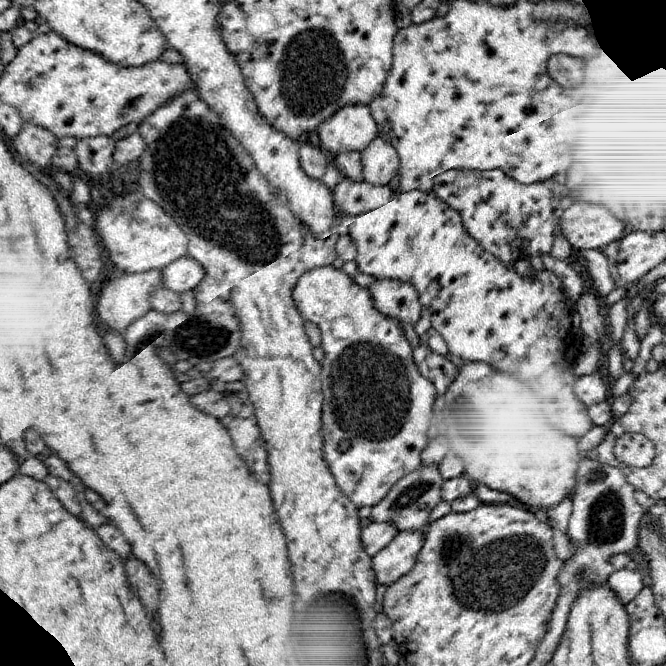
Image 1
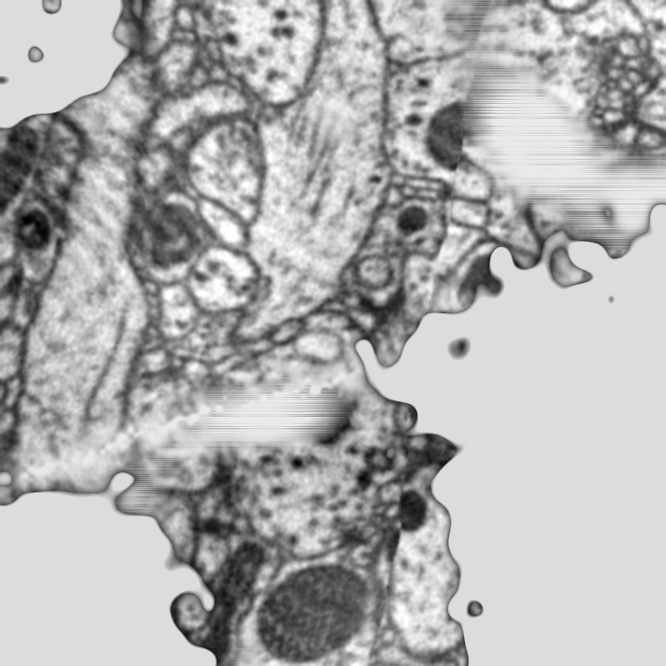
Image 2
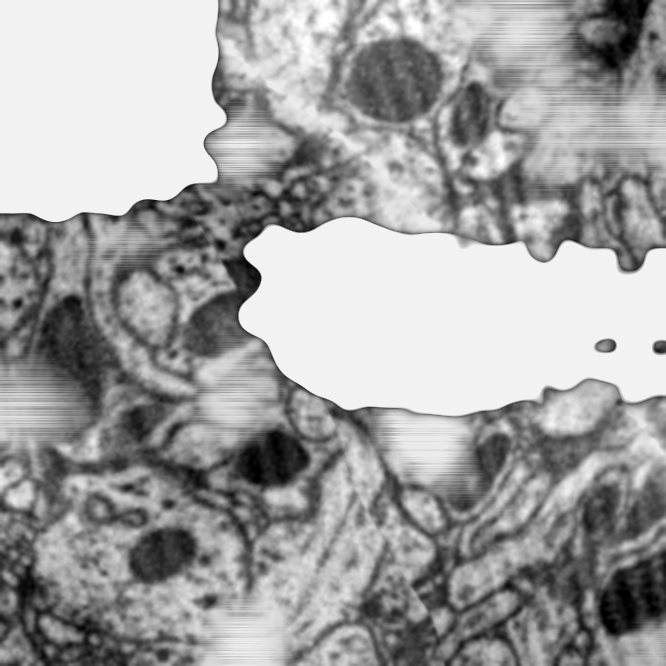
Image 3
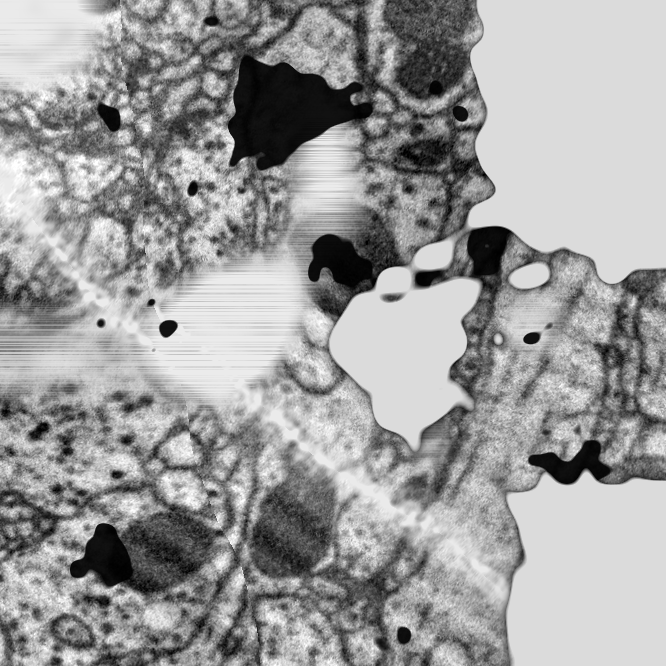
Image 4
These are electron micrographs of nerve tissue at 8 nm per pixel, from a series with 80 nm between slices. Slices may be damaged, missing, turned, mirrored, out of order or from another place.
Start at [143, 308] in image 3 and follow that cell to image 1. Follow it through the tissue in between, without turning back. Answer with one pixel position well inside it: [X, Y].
[585, 225]

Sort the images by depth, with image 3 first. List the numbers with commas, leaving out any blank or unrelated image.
3, 2, 4, 1

